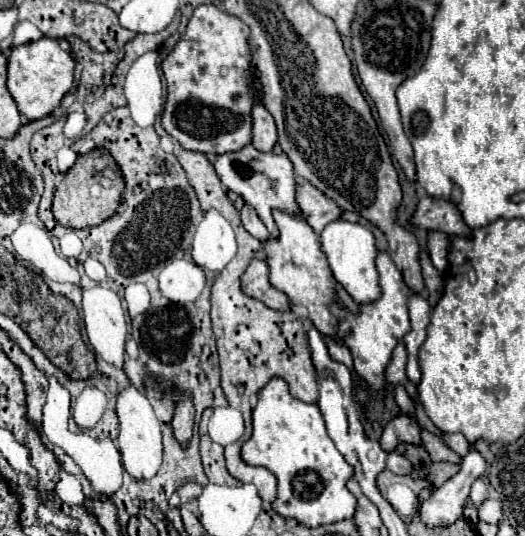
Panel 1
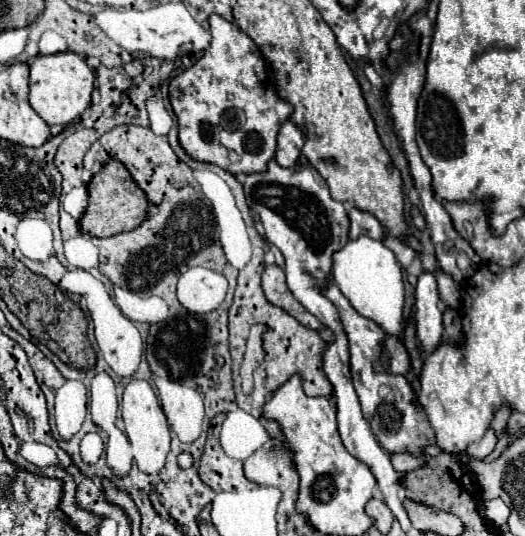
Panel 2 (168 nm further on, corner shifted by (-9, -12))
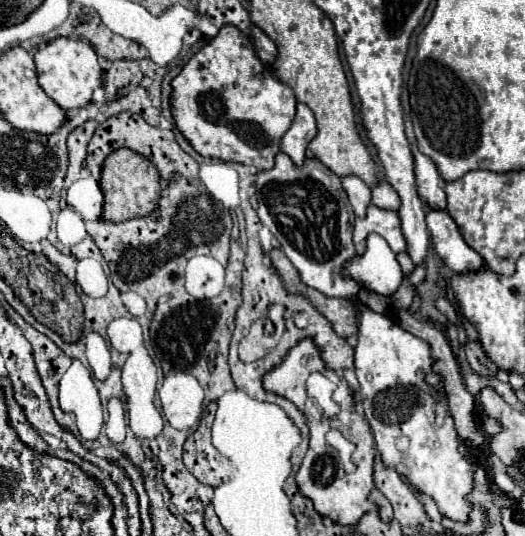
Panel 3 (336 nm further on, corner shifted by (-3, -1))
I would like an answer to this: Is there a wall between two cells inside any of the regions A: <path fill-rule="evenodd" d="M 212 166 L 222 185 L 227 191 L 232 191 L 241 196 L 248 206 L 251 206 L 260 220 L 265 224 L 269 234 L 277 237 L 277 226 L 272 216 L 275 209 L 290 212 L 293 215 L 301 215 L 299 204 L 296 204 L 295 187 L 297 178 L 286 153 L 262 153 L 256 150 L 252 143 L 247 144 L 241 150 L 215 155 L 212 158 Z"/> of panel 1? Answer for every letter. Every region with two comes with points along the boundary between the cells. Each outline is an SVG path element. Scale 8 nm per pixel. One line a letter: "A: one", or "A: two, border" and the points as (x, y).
A: one

